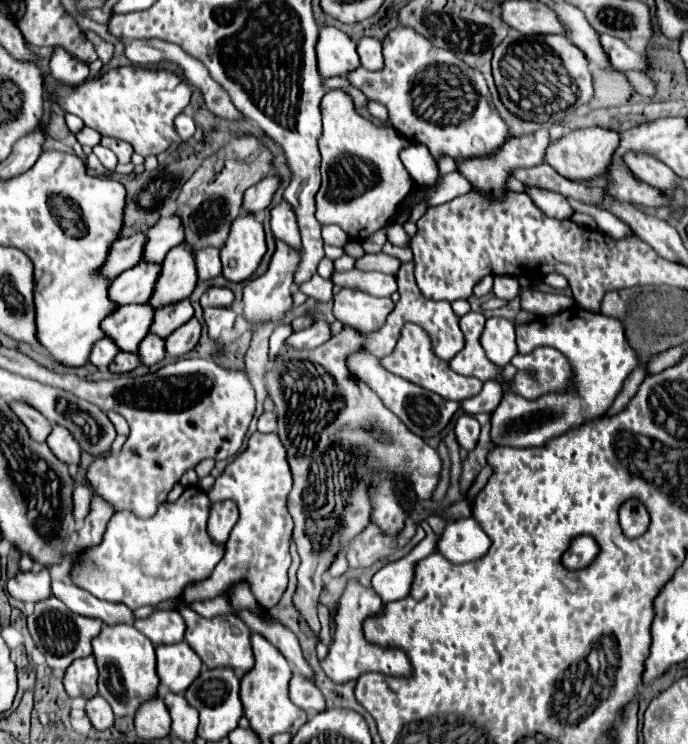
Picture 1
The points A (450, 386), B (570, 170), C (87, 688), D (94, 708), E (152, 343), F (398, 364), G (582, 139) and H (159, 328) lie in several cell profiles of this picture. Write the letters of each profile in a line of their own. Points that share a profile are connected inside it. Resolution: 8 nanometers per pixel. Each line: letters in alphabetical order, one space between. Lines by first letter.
A F
B G
C
D
E
H

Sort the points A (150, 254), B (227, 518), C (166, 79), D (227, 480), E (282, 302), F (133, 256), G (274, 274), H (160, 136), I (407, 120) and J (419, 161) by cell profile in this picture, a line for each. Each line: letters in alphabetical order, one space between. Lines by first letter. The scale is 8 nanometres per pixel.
A
B
C H
D
E G
F
I
J

